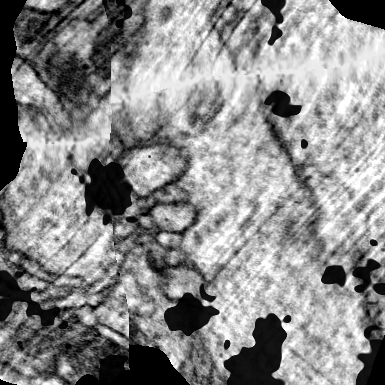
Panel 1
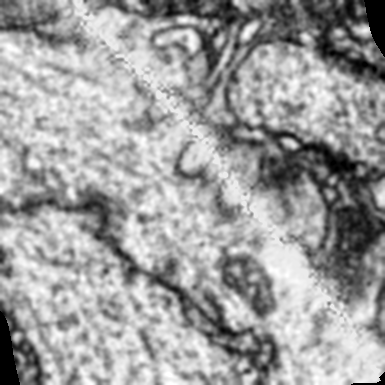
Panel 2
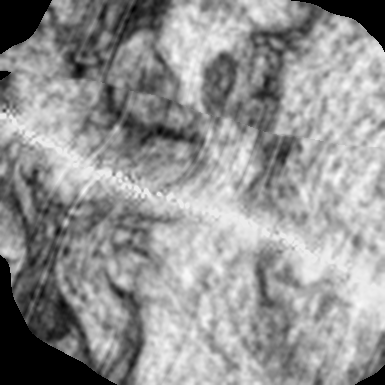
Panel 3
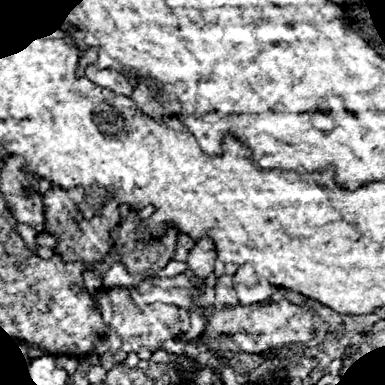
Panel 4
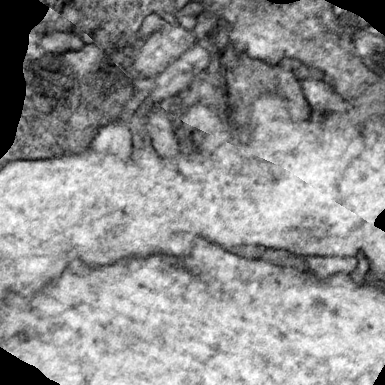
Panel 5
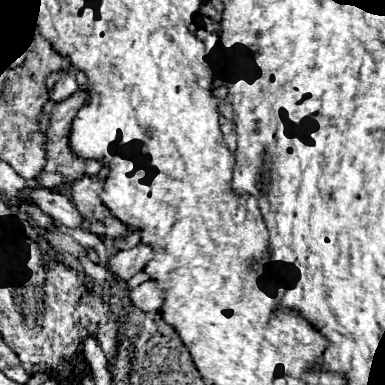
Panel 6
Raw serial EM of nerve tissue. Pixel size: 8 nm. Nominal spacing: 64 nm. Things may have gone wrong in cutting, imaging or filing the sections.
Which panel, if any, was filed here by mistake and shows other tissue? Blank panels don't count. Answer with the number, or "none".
none

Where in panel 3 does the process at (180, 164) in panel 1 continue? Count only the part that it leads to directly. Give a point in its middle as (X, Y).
(157, 161)

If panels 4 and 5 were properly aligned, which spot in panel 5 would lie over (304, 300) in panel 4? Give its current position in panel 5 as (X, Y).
(57, 155)

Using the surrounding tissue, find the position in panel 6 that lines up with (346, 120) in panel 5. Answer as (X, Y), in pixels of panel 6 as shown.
(85, 46)

